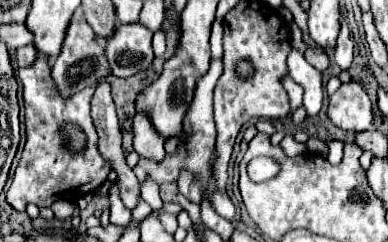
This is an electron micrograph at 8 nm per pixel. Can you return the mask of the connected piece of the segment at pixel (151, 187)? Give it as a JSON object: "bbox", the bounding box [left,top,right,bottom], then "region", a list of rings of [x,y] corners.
{"bbox":[140,178,163,210],"region":[[[148,178],[140,188],[141,197],[146,201],[153,210],[158,209],[158,206],[163,206],[163,201],[160,197],[159,185],[152,179]]]}

